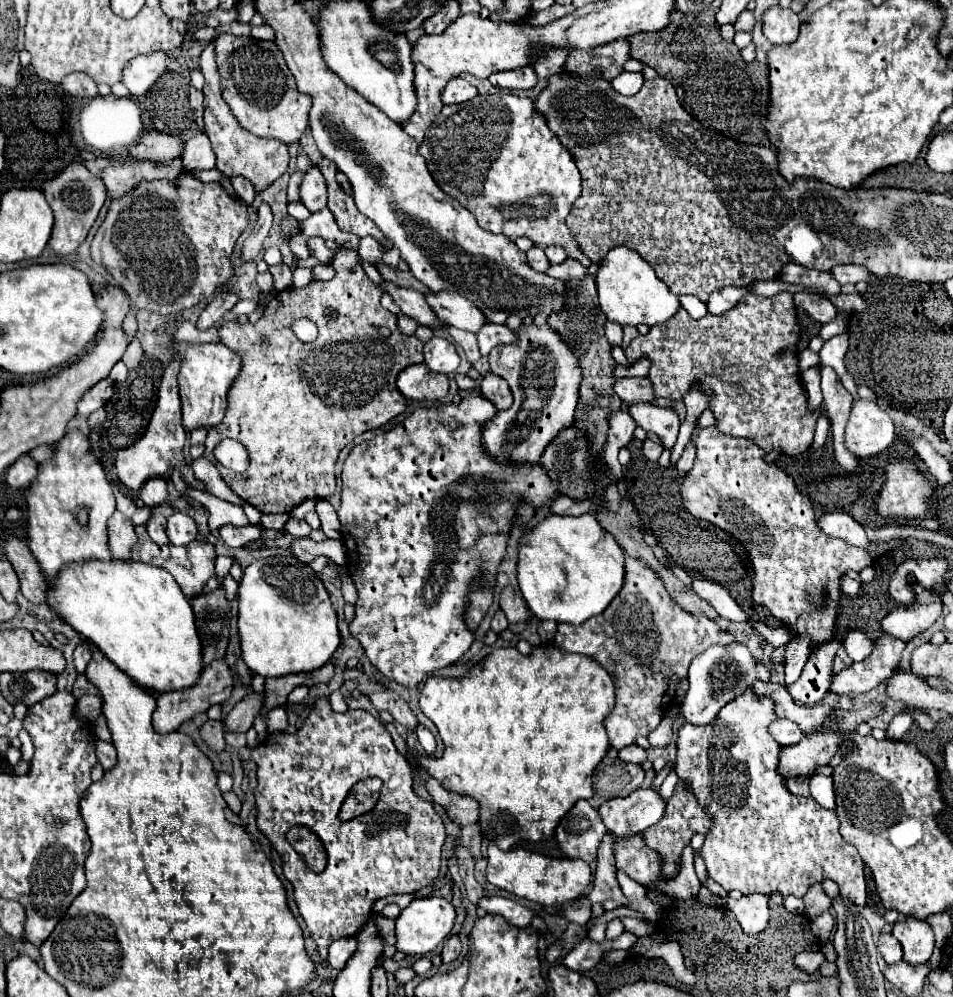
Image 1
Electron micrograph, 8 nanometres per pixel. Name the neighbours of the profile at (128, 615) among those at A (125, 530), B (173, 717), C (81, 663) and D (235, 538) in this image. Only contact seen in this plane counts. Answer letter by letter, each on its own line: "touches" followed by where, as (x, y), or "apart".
A: touches (121, 559)
B: touches (181, 688)
C: touches (89, 643)
D: apart

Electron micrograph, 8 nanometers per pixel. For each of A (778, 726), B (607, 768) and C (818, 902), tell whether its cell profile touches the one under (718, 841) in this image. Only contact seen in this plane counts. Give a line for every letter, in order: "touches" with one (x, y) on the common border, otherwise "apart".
A: touches (772, 735)
B: apart
C: touches (810, 886)

